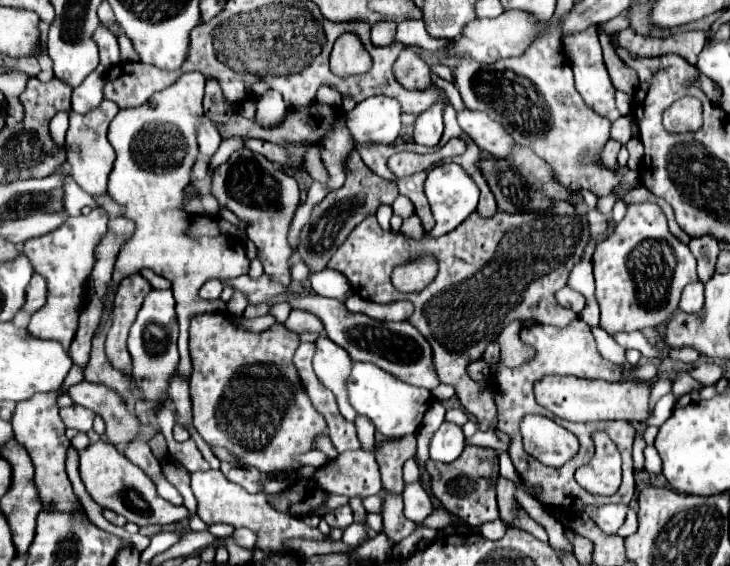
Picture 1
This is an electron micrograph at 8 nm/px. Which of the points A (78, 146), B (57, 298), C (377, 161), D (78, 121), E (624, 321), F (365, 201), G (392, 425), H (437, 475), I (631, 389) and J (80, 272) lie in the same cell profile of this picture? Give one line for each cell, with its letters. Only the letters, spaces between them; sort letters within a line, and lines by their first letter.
A D
B J
C
E
F
G
H
I

